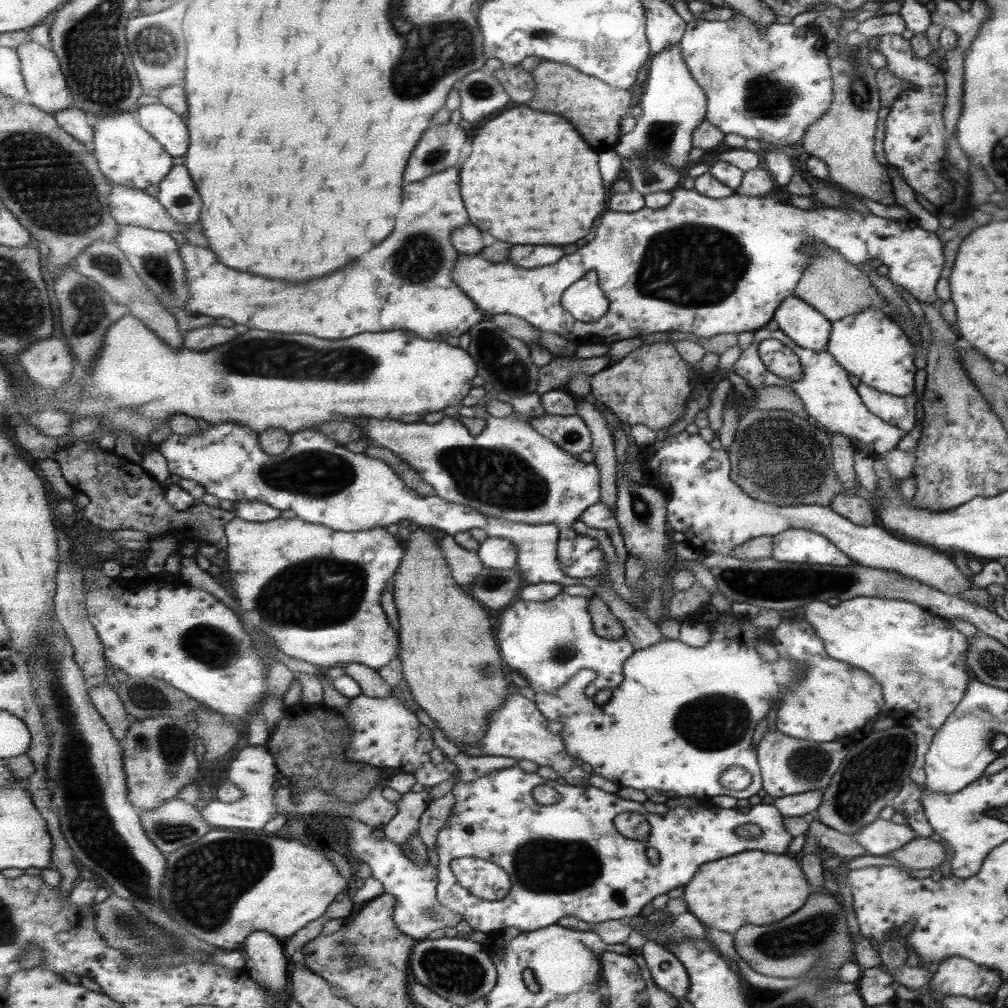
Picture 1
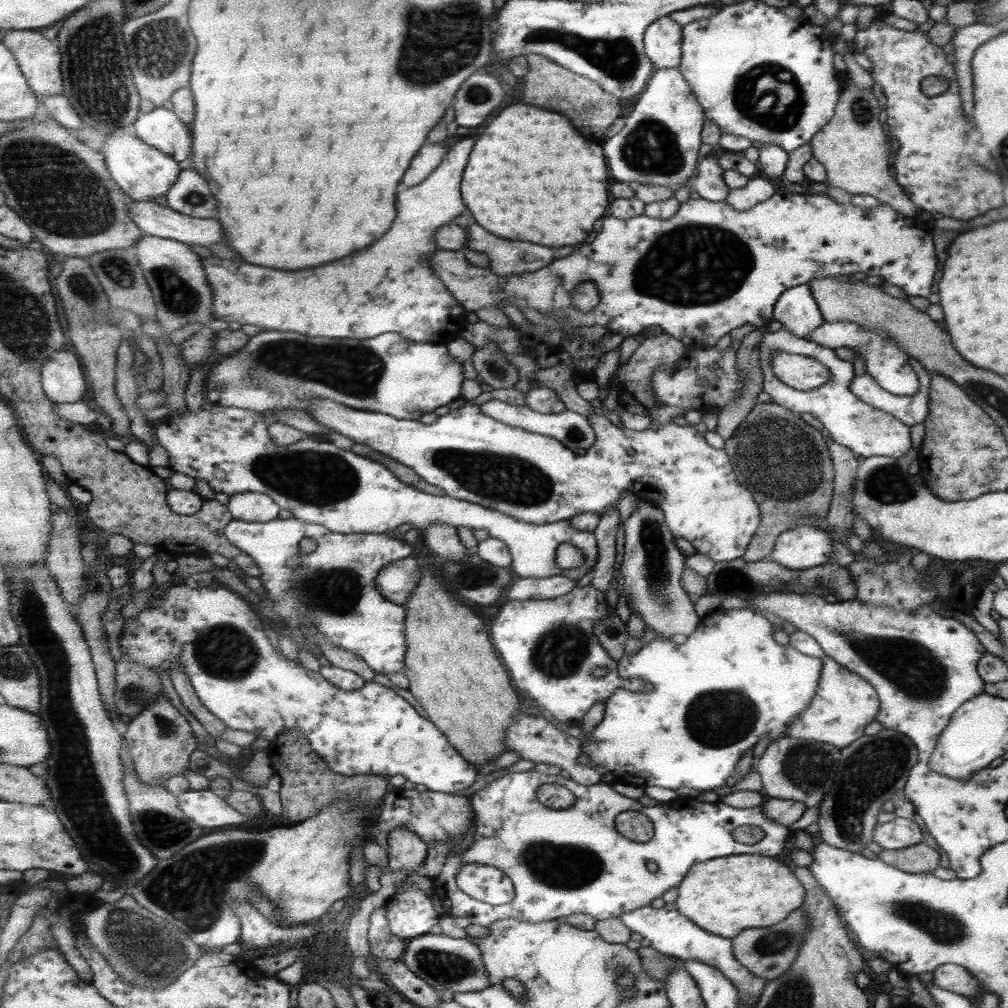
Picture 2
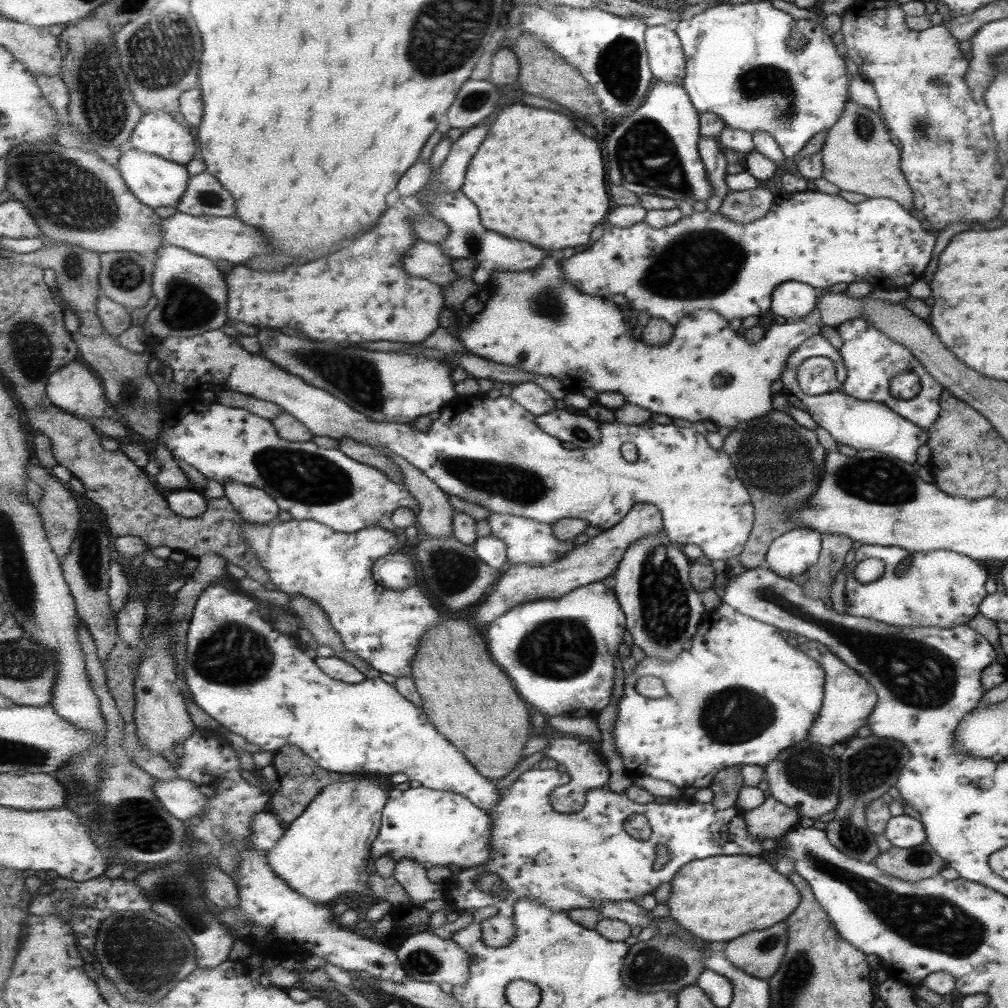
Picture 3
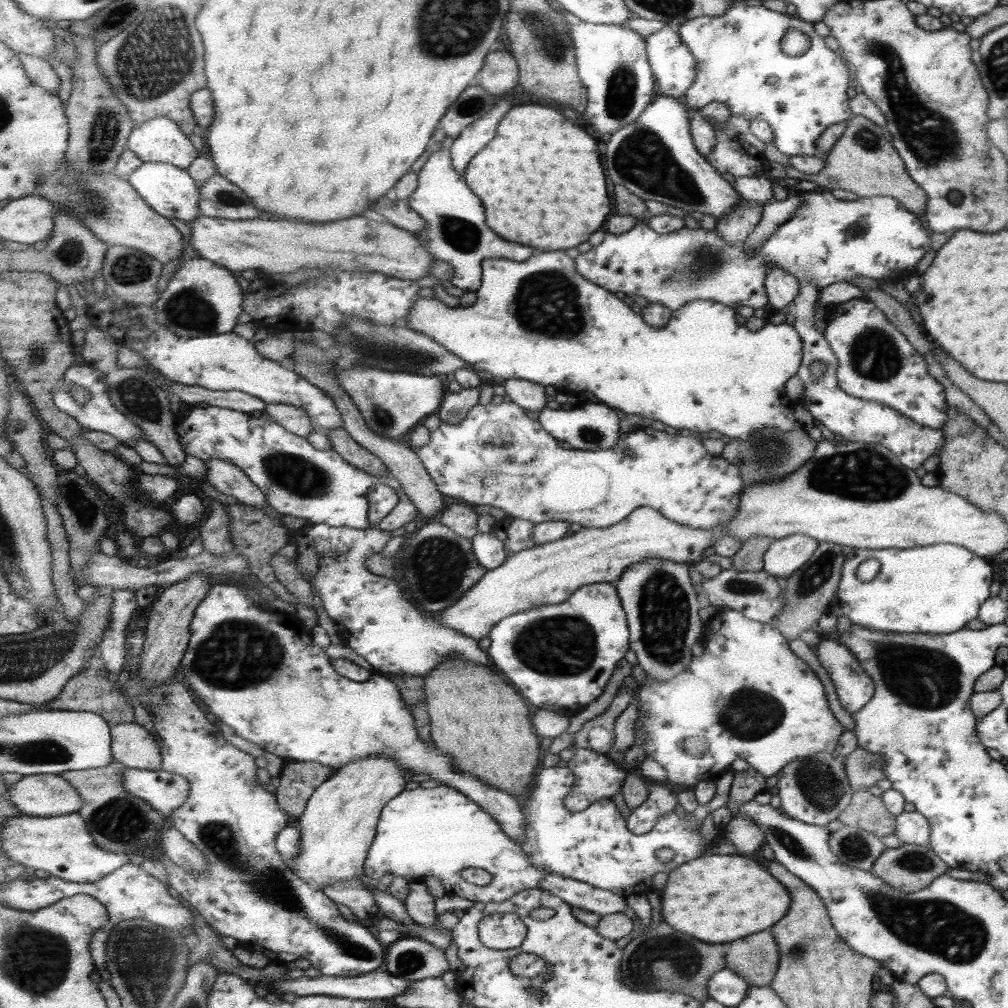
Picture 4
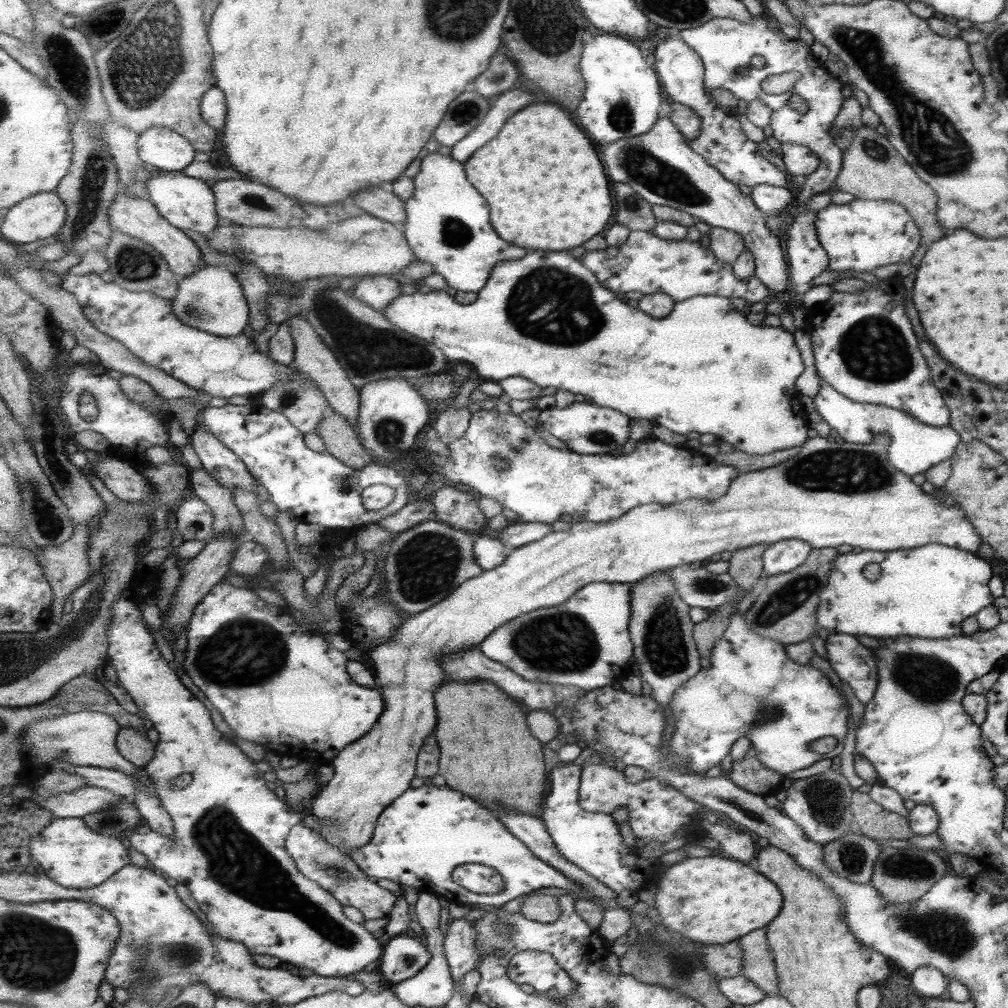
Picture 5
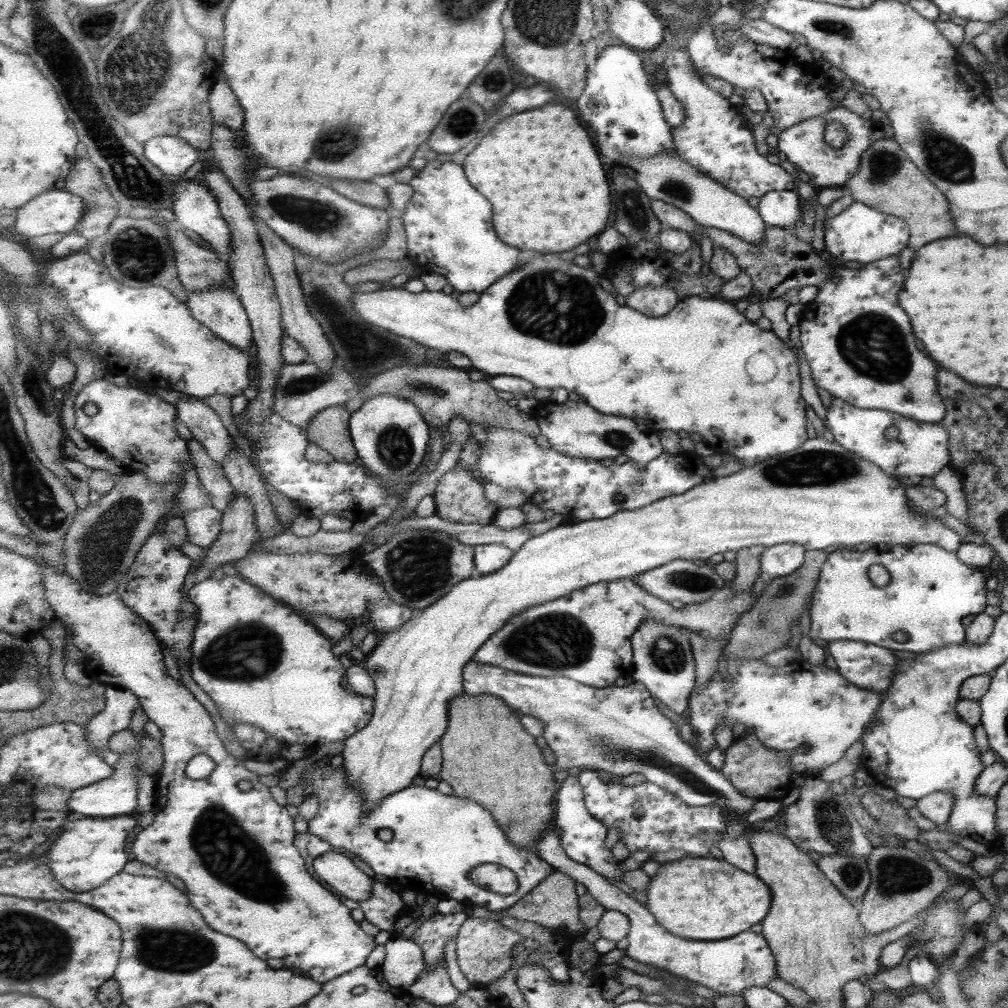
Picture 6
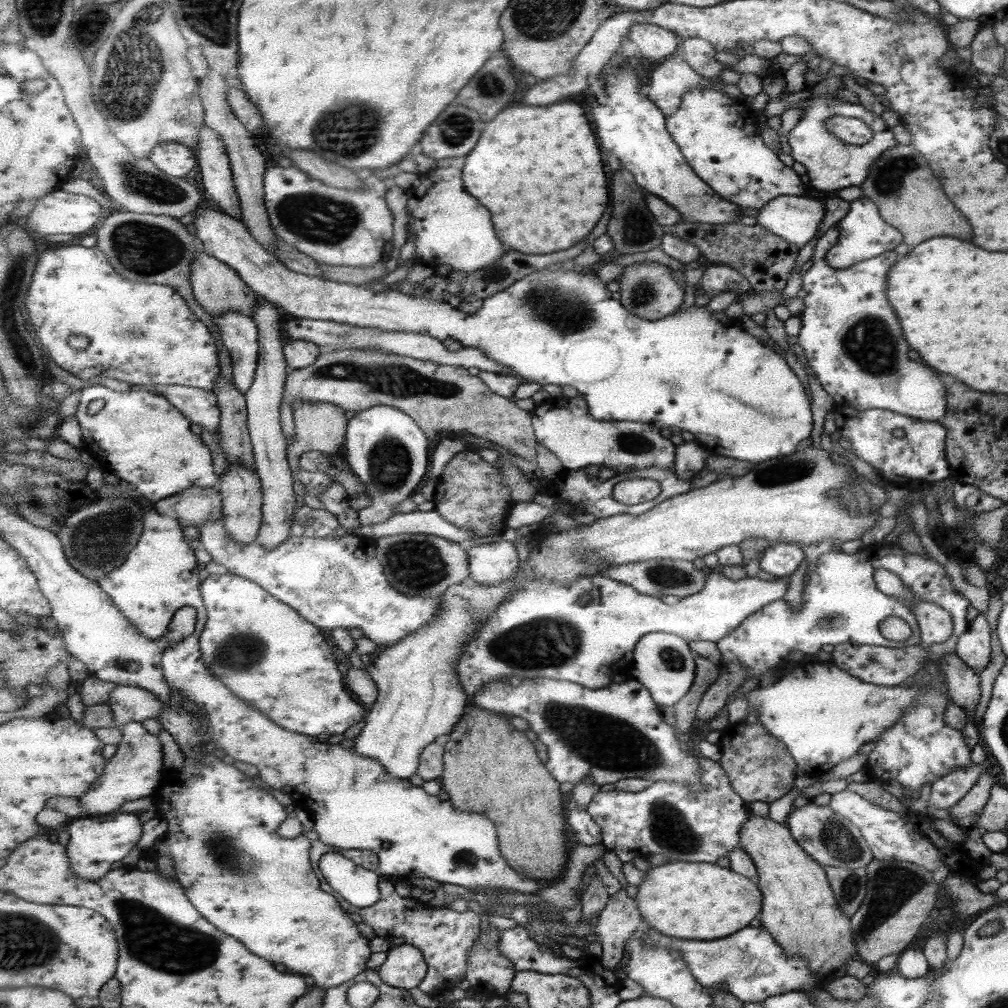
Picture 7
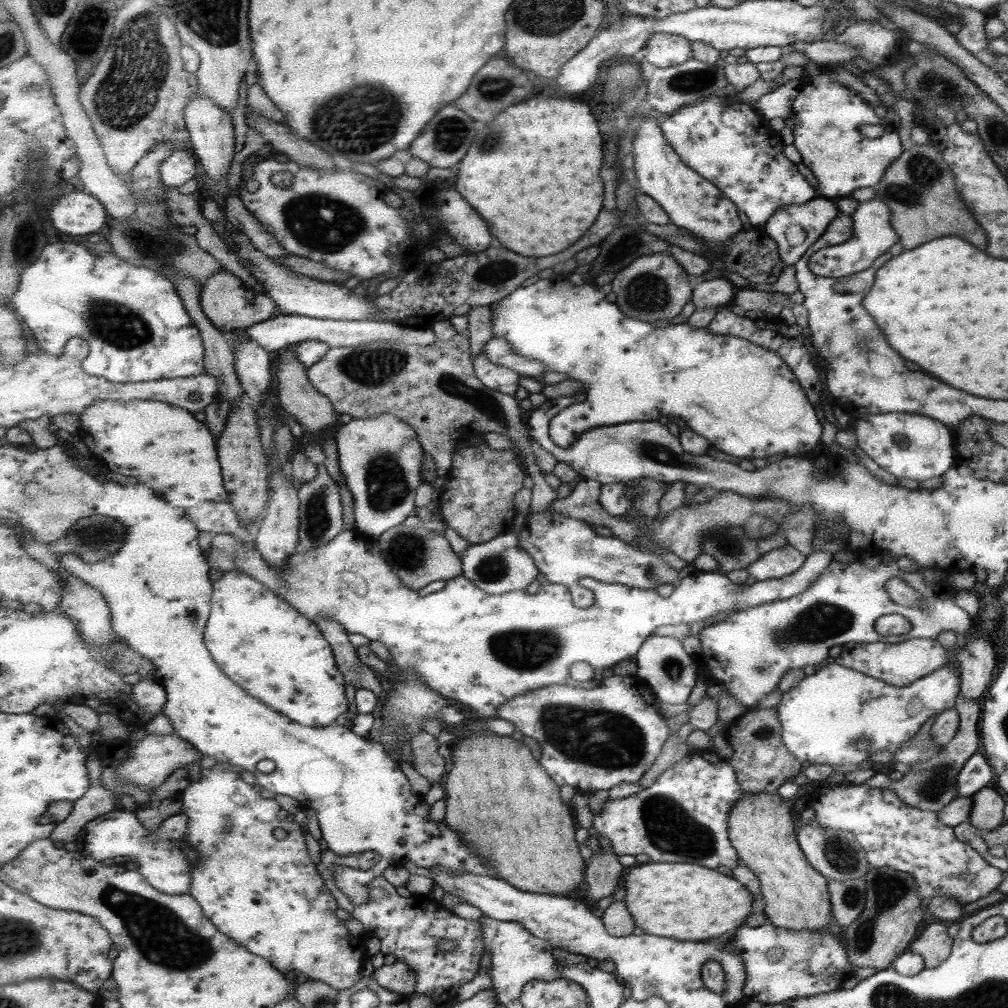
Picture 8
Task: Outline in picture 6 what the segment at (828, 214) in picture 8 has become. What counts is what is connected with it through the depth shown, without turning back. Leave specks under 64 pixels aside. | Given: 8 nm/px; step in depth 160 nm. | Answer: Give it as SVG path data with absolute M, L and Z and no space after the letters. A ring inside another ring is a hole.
M771 190L760 197L757 209L769 226L790 232L802 217L801 198L795 190Z

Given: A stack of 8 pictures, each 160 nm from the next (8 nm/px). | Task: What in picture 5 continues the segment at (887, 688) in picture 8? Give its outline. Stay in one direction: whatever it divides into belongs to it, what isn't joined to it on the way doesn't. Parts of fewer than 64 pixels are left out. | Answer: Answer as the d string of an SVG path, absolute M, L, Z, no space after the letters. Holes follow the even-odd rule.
M737 612L732 616L727 633L714 648L710 668L699 671L675 692L669 708L669 716L676 719L670 743L671 756L679 768L685 767L700 775L713 766L719 766L721 760L730 754L733 743L739 740L750 742L756 748L759 760L780 775L807 768L823 758L832 759L841 752L846 732L847 706L839 694L827 682L825 674L817 668L801 666L785 658L783 646L778 641L751 631L746 617ZM823 736L833 736L836 740L830 752L818 754L807 749L809 742Z

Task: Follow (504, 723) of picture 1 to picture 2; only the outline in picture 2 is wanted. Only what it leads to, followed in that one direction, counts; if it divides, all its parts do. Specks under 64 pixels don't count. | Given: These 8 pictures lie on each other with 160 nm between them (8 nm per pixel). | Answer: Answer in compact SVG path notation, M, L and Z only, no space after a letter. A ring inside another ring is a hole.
M521 712L517 716L517 722L509 728L507 744L509 744L509 750L521 754L520 758L531 760L533 763L554 764L560 769L566 770L570 778L579 784L593 785L603 780L603 774L599 774L595 768L579 766L579 756L581 756L581 742L579 742L579 739L558 730L545 717L531 716L527 712Z

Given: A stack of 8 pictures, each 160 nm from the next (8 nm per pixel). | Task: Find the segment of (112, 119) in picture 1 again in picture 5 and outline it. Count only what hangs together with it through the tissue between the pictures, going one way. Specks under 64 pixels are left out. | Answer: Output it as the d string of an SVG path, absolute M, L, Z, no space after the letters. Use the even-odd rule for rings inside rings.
M159 170L157 175L152 173L152 178L148 182L148 191L152 198L151 201L155 203L159 212L177 228L193 230L207 237L213 234L220 225L221 218L218 215L214 190L200 178L187 176L182 171Z

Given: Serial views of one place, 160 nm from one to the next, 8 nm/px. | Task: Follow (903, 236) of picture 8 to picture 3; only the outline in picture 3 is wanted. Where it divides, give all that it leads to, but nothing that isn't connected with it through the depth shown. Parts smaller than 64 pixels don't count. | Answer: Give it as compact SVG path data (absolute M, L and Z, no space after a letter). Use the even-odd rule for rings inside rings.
M847 100L839 118L826 130L821 151L822 177L839 189L863 194L867 199L888 198L915 213L911 189L899 168L900 152L891 144L879 112Z

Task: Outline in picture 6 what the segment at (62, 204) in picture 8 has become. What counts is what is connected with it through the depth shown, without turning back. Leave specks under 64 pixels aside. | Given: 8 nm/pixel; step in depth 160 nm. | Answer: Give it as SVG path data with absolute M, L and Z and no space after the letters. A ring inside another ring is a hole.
M65 189L51 190L17 209L15 226L21 234L25 234L29 238L57 232L61 232L61 234L73 233L78 224L82 222L85 211L86 204L80 196Z

